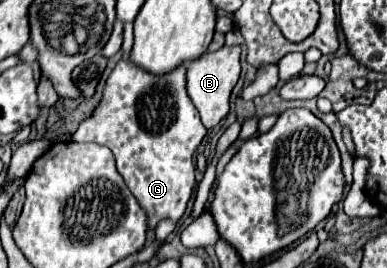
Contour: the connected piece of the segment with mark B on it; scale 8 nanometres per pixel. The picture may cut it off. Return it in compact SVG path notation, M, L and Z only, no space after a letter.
M235 45L235 47L221 47L215 53L203 53L195 61L187 63L187 93L207 129L215 127L229 113L229 95L235 83L239 81L241 73L239 57L241 57L241 47Z

